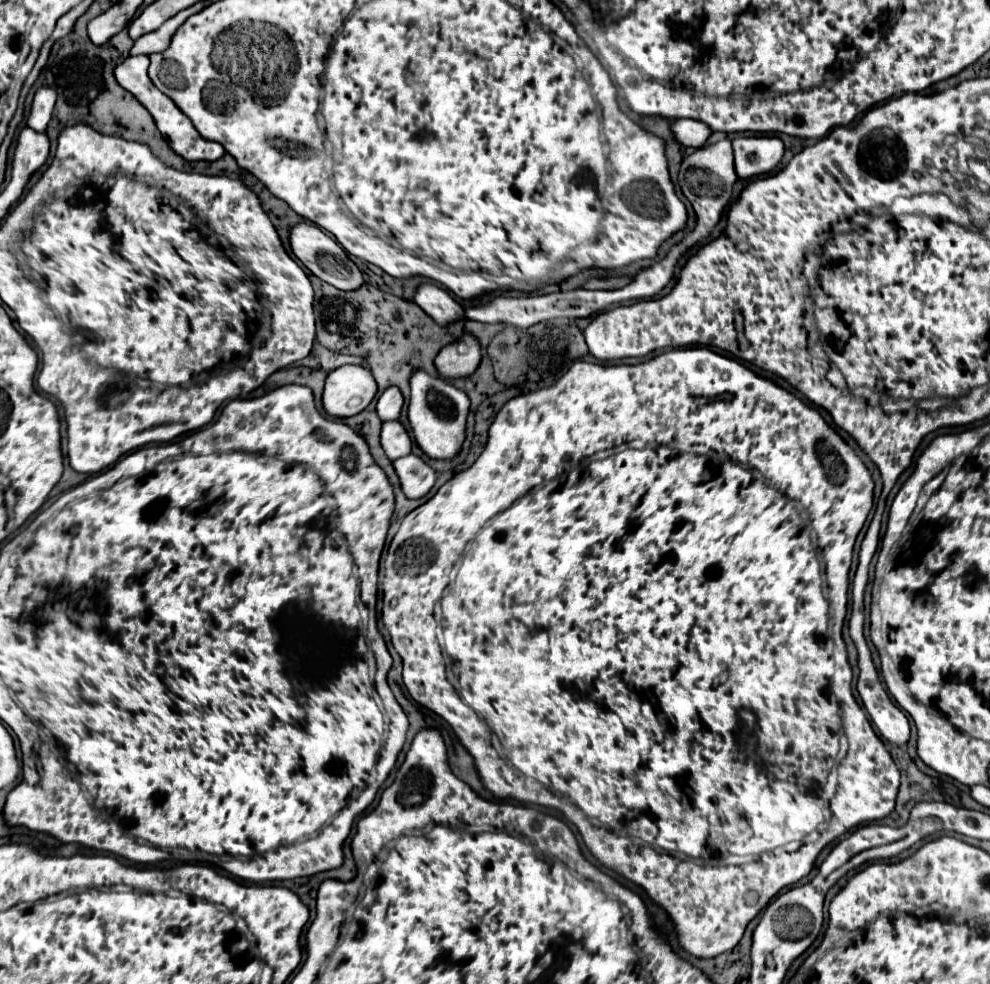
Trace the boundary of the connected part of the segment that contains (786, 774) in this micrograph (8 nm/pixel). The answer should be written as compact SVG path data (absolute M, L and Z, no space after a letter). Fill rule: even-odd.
M680 348L680 350L662 352L662 354L654 356L654 358L648 360L648 362L634 364L634 366L600 366L600 364L590 364L590 362L574 362L574 364L570 366L570 370L568 370L556 384L552 384L550 388L542 388L542 390L536 390L536 392L530 392L530 394L524 394L524 396L516 396L516 398L512 398L510 402L506 402L506 404L502 406L502 410L496 414L496 418L494 418L494 422L492 422L492 426L490 426L490 438L488 438L488 442L486 442L486 448L484 448L484 452L476 458L476 462L474 462L468 470L464 470L464 472L456 474L452 480L448 480L426 504L422 504L420 508L412 510L412 512L402 520L400 530L396 532L396 536L394 536L394 540L392 540L392 544L390 544L388 554L386 554L386 562L384 562L384 574L382 574L382 590L384 590L382 622L384 622L386 628L390 630L392 644L394 644L396 652L398 652L402 658L402 679L406 692L420 708L436 712L440 718L444 718L444 720L452 726L452 730L456 732L458 740L460 740L460 742L466 746L466 750L474 756L478 774L480 774L484 786L486 786L494 796L498 796L498 798L512 796L512 798L522 800L522 802L532 802L532 804L542 804L542 806L550 806L550 808L562 810L564 816L566 816L572 824L576 824L576 828L580 830L582 840L586 842L586 846L590 848L590 852L592 852L604 866L618 870L622 876L626 876L628 880L636 882L638 886L642 886L664 910L668 910L670 918L672 918L674 924L676 924L680 946L682 946L686 952L690 952L692 956L702 956L702 958L714 958L714 956L718 956L718 954L722 954L722 952L728 952L728 950L732 950L732 948L740 942L740 938L742 938L742 934L744 934L748 922L750 922L752 918L756 918L756 916L762 912L762 908L766 908L768 902L770 902L782 888L786 888L786 886L790 886L790 884L796 884L800 878L804 878L804 876L812 870L816 856L820 854L820 850L822 850L826 844L830 844L830 842L836 840L838 836L850 832L850 830L856 828L858 824L886 818L886 816L894 810L894 806L896 806L896 792L898 792L898 784L900 784L900 772L898 772L898 768L896 768L896 764L894 764L890 752L886 750L884 742L876 736L876 732L874 732L872 724L868 722L864 710L860 708L860 704L858 704L856 698L852 696L852 686L850 686L850 684L852 684L852 670L850 670L850 664L848 664L848 652L842 637L842 627L844 618L846 618L846 604L848 604L848 570L850 570L850 562L852 562L852 548L854 548L854 540L856 540L858 532L862 530L862 526L864 526L864 522L866 522L866 518L868 518L868 512L872 510L872 490L874 490L874 482L872 482L872 476L868 474L864 462L862 462L862 460L856 456L856 452L842 440L842 436L840 436L832 426L828 426L828 424L824 422L824 418L822 418L814 408L810 408L810 406L804 404L800 398L796 398L794 394L786 392L784 388L780 388L780 386L774 384L772 380L768 380L768 378L764 378L764 376L758 376L756 372L752 372L748 366L744 366L744 364L738 362L736 358L722 356L722 354L718 354L718 352L712 352L710 348ZM630 443L632 443L633 449L638 450L624 450L624 452L620 452L620 454L616 454L616 456L610 456L610 458L606 458L606 460L596 460L596 462L590 462L588 466L576 466L576 464L580 464L584 458L592 456L592 454L598 452L598 450L616 448L616 446L620 446L620 444ZM694 444L699 444L700 453L686 454L686 450L690 450L690 446L694 446ZM704 446L707 446L709 451L714 450L714 452L718 452L718 454L726 454L726 456L728 456L730 460L734 460L734 462L730 462L728 458L722 458L722 456L718 456L718 454L704 454L704 456L700 456L700 454L703 454L701 452L704 452ZM752 470L758 470L768 482L766 482L762 476L758 476L758 478L752 476ZM810 520L812 520L814 529L810 524ZM811 533L818 534L818 547L816 548L812 548L812 544L810 544ZM458 562L461 563L458 578L456 578L456 582L451 582L450 572L452 572L452 568L454 568ZM439 602L441 603L440 609L436 607ZM766 606L774 606L774 608L772 608L774 612L770 612L770 616L766 616L766 610L764 610ZM444 653L452 658L453 669L458 674L458 680L450 679L452 675L451 671L449 671L449 680L446 678L447 665L444 659ZM452 685L460 686L460 694L454 690L454 686ZM488 726L490 726L492 732L500 738L500 742L502 742L502 746L504 746L504 756L506 756L522 774L518 774L518 770L516 770L498 750L494 750L492 738L490 738L492 732L490 732Z

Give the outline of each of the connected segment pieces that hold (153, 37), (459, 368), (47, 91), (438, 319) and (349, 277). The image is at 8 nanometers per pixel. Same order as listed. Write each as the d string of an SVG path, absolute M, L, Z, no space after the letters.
M198 2L198 4L194 4L194 6L190 6L190 8L182 10L182 12L178 12L174 18L166 20L166 22L162 24L162 28L154 30L154 32L150 32L150 34L146 34L146 36L142 36L142 38L138 38L130 54L136 56L136 54L156 54L156 52L164 52L164 50L170 46L170 40L172 40L174 32L184 24L184 20L186 20L188 16L200 12L200 10L202 10L202 2Z
M468 336L468 352L466 354L460 354L456 350L456 344L448 344L434 358L438 376L448 378L448 380L472 376L476 372L478 364L480 364L480 344L474 336Z
M40 88L34 96L32 102L32 110L28 116L28 126L36 132L46 132L48 122L52 118L52 110L54 110L54 102L56 102L56 92L52 88Z
M422 284L414 296L414 302L438 324L448 326L452 322L464 320L464 308L436 284Z
M296 224L290 230L290 248L292 254L320 280L328 282L330 286L338 288L338 290L354 290L360 288L364 278L362 272L358 270L358 266L348 258L348 254L342 250L342 246L330 238L326 232L322 232L318 226L314 224Z

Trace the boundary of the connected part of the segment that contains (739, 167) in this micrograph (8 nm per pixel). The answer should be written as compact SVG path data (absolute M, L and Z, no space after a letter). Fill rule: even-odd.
M742 136L732 140L732 148L736 174L740 178L768 174L784 156L784 142L778 136Z

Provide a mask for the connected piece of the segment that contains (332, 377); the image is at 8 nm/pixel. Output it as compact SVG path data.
M340 366L326 378L322 406L326 414L348 418L362 412L376 394L376 380L366 366Z

